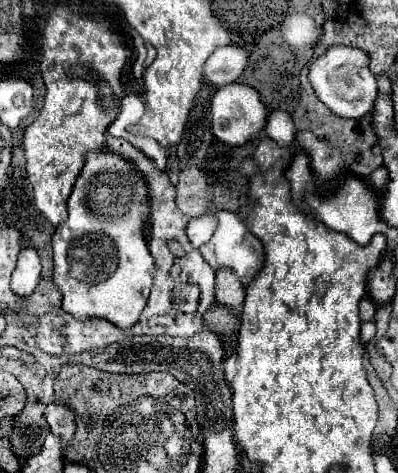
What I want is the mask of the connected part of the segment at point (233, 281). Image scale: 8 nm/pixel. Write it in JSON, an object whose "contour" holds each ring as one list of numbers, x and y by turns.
{"contour":[[219,268,217,276,215,276,215,294,217,294,219,304,237,308,243,304,245,288,243,288,239,276,235,276,235,272,231,272,231,268]]}

